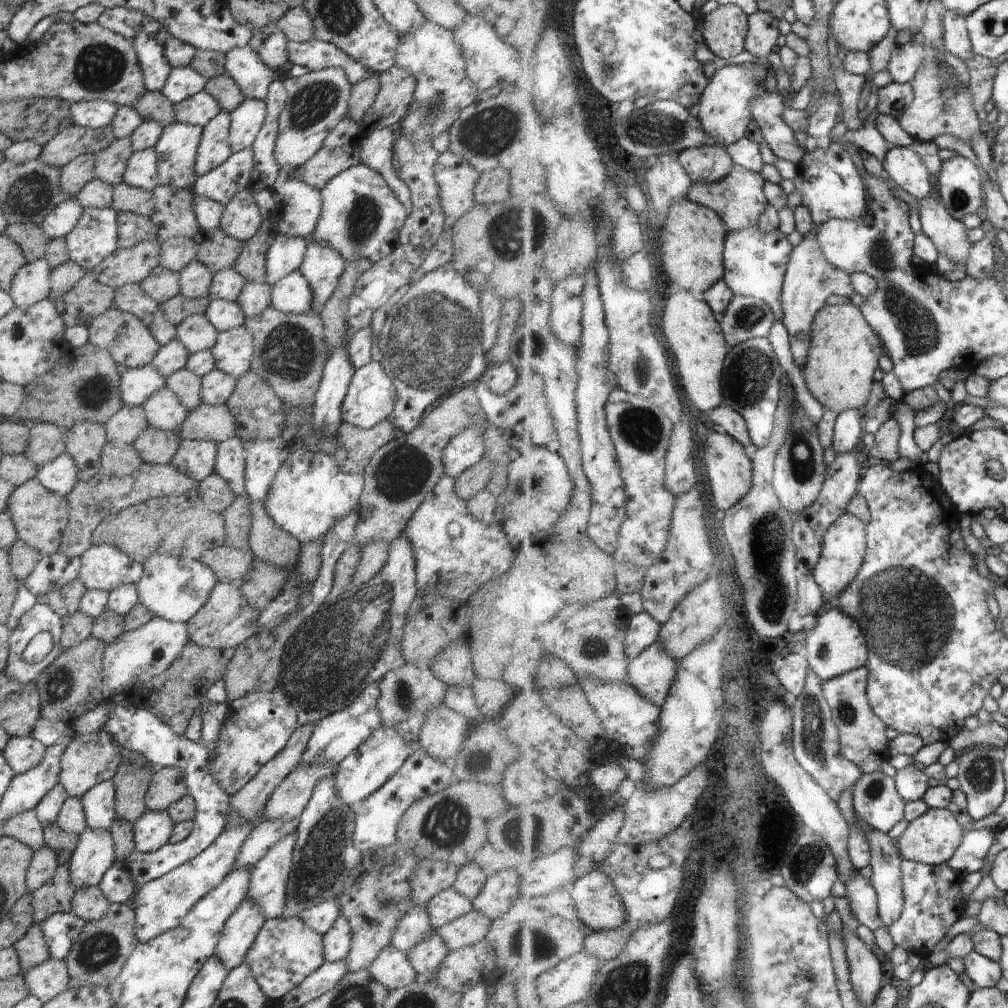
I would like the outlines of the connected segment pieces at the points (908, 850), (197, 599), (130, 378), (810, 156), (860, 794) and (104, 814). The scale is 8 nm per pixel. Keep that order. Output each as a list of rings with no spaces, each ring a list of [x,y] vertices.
[[[931,808],[924,816],[918,818],[914,824],[909,824],[897,843],[904,859],[940,866],[949,863],[959,852],[966,833],[966,828],[956,818],[956,814],[952,812],[952,809]]]
[[[156,553],[148,556],[142,568],[142,578],[137,584],[139,602],[168,622],[188,622],[207,602],[218,581],[212,570],[196,559],[182,560]]]
[[[146,364],[140,368],[123,369],[118,390],[125,405],[142,407],[165,384],[165,377],[160,376],[154,366]]]
[[[839,142],[833,143],[828,150],[817,148],[807,151],[806,158],[797,165],[796,188],[802,192],[803,204],[812,210],[820,227],[832,219],[860,220],[868,213],[869,200],[866,198],[864,179],[844,145]]]
[[[882,770],[864,774],[853,790],[857,816],[874,830],[890,832],[905,819],[907,801],[898,790],[896,777]]]
[[[102,781],[81,796],[87,826],[108,831],[117,818],[113,781]]]

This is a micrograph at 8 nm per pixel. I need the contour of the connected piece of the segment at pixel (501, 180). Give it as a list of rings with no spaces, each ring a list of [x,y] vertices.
[[[495,168],[478,177],[474,188],[474,204],[498,204],[510,198],[510,174],[503,168]]]

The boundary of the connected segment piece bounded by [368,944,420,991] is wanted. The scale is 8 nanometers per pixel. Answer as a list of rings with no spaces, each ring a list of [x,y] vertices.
[[[390,944],[380,951],[368,971],[376,982],[389,991],[408,986],[411,982],[420,979],[420,975],[412,968],[406,953],[392,948]]]

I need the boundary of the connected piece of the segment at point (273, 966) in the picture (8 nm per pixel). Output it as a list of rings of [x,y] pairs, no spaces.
[[[297,918],[266,919],[242,965],[248,966],[256,984],[271,1000],[281,1000],[324,962],[324,937]]]

